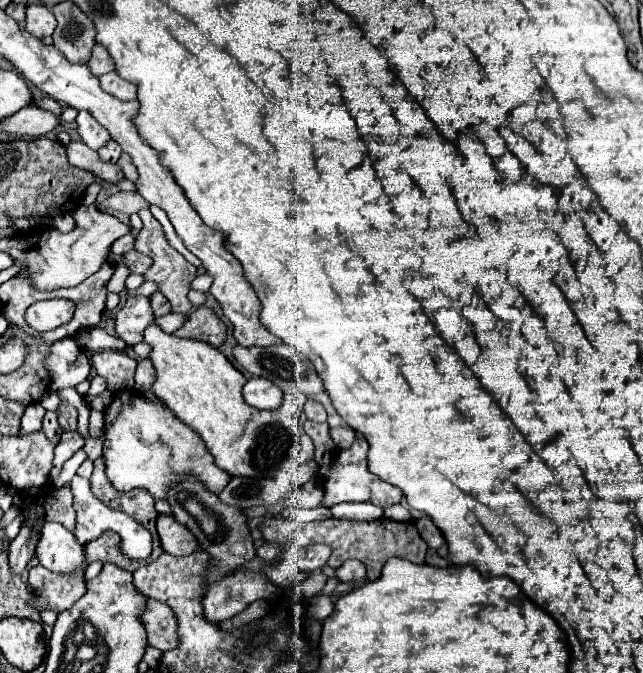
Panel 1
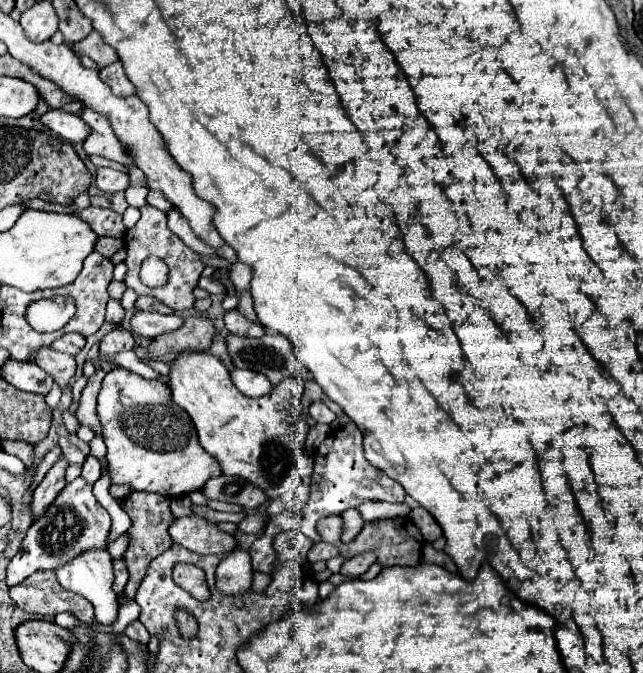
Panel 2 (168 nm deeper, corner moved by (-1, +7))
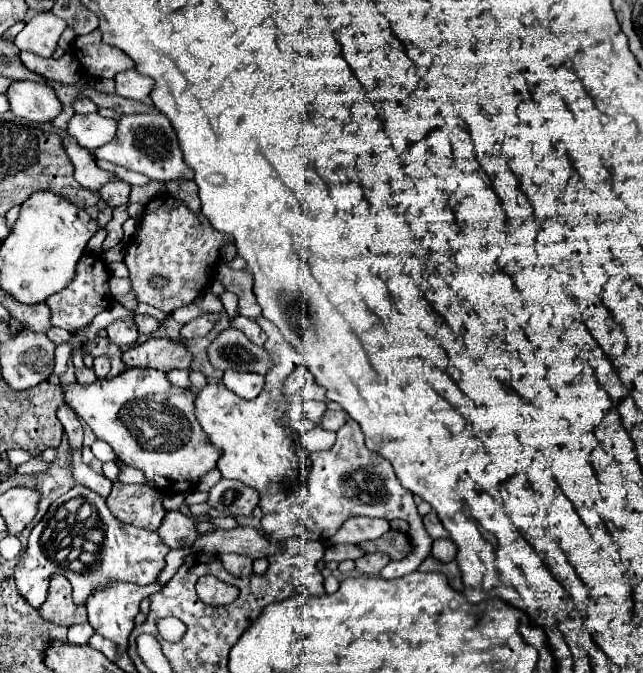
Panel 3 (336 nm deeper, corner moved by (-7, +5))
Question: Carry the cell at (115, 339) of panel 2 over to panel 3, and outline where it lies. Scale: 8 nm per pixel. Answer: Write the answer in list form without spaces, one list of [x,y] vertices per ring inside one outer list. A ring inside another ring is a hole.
[[[118,319],[118,321],[110,323],[106,327],[106,331],[108,331],[108,339],[118,345],[132,345],[138,339],[134,319]]]

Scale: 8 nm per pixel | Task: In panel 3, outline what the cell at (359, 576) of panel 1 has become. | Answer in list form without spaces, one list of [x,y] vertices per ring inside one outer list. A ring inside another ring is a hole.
[[[368,553],[356,559],[356,571],[362,575],[378,575],[390,563],[388,555],[384,553]]]

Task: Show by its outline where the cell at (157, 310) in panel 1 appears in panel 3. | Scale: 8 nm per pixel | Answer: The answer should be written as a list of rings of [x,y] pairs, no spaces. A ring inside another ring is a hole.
[[[136,315],[134,321],[138,325],[138,333],[142,333],[142,335],[150,335],[150,333],[158,331],[158,327],[160,327],[160,323],[150,315]]]

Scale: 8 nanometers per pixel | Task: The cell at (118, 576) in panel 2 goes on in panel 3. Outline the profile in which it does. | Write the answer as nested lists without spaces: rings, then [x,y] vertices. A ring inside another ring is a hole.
[[[76,485],[56,499],[42,521],[32,529],[28,547],[18,559],[14,579],[20,595],[32,607],[40,607],[44,597],[48,597],[50,579],[54,575],[64,575],[72,585],[74,603],[86,605],[92,591],[112,581],[134,585],[154,583],[166,565],[168,551],[168,545],[158,537],[158,533],[118,523],[98,493],[84,485]]]

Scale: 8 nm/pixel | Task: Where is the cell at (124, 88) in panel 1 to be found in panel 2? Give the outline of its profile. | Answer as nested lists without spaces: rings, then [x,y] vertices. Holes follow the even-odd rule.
[[[120,61],[104,67],[104,69],[100,71],[100,79],[102,79],[116,95],[120,95],[120,97],[130,97],[130,95],[134,95],[134,91],[136,91],[136,87],[132,85],[132,81],[126,77],[126,71],[124,71],[124,67],[122,67]]]

